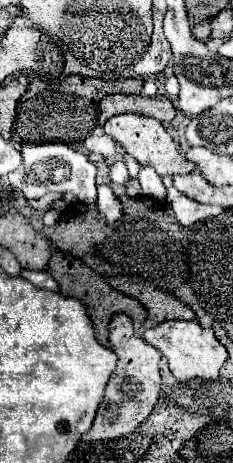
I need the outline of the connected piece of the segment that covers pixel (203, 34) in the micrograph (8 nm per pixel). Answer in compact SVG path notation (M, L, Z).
M208 20L192 26L192 36L194 36L196 40L204 42L204 44L210 40L210 34L212 34L212 28L210 28L210 22L208 22Z

